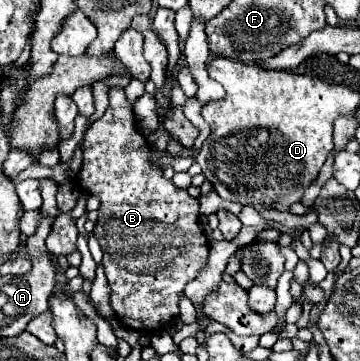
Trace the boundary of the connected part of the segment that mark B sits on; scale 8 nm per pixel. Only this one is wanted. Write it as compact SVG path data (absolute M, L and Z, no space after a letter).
M115 85L109 87L109 107L107 107L105 115L97 123L93 123L93 127L87 129L87 133L85 133L85 139L83 139L83 167L77 173L77 179L75 181L77 181L77 185L83 191L87 191L87 193L91 193L91 195L95 195L95 197L101 199L101 209L99 209L101 213L99 213L99 219L95 223L95 231L93 233L95 233L95 237L97 237L101 249L103 249L103 265L105 265L107 283L109 283L109 303L111 303L113 311L117 313L117 317L129 329L135 329L135 331L141 331L141 333L161 331L161 329L165 329L165 325L169 325L179 315L179 295L183 293L185 285L189 281L193 281L195 275L203 269L203 265L207 263L207 255L209 255L209 241L207 241L207 237L205 237L205 233L203 233L203 229L199 225L199 201L193 199L193 197L189 197L187 191L179 191L169 179L165 179L163 177L163 171L159 167L155 167L149 161L149 157L151 157L151 147L145 143L143 135L139 133L139 129L135 125L133 107L129 105L129 101L125 97L123 87L115 87Z

